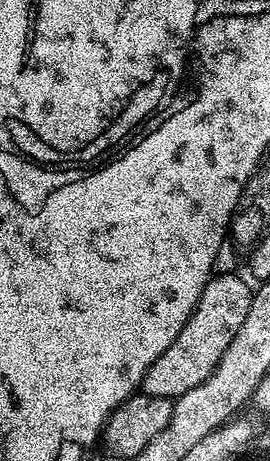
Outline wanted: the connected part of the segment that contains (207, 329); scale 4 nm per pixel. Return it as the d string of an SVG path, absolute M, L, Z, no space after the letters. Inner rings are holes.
M216 273L208 280L201 292L201 300L197 300L197 308L189 316L185 328L177 332L177 340L173 340L173 344L169 344L169 348L165 348L165 352L157 356L147 370L143 377L142 393L174 400L189 392L189 388L197 388L197 384L209 380L229 344L233 344L233 336L241 332L245 316L249 316L253 286L244 278L238 278L235 274Z

